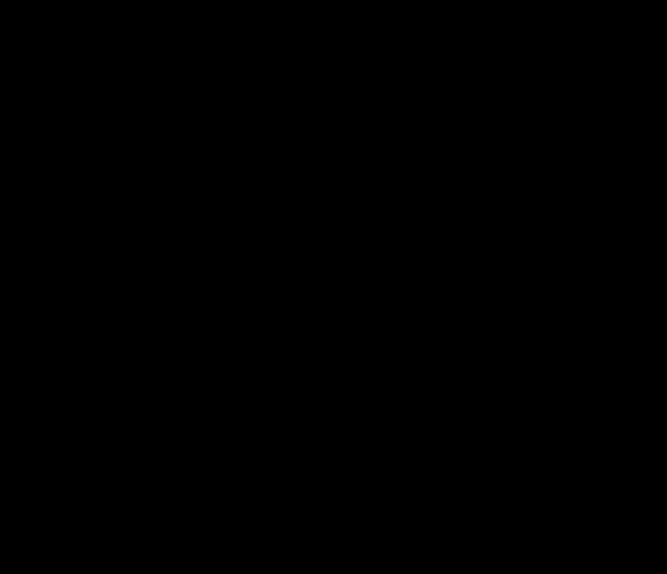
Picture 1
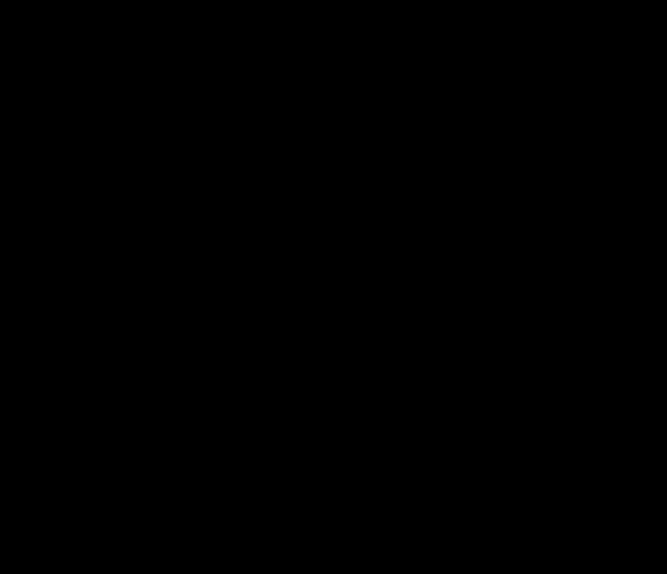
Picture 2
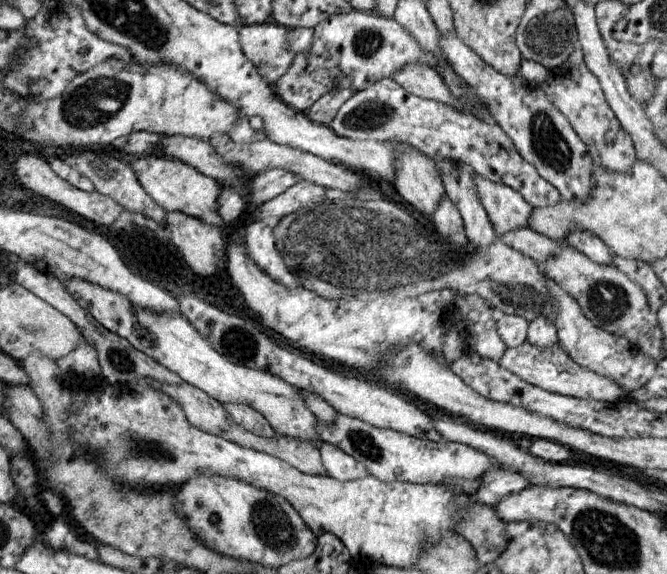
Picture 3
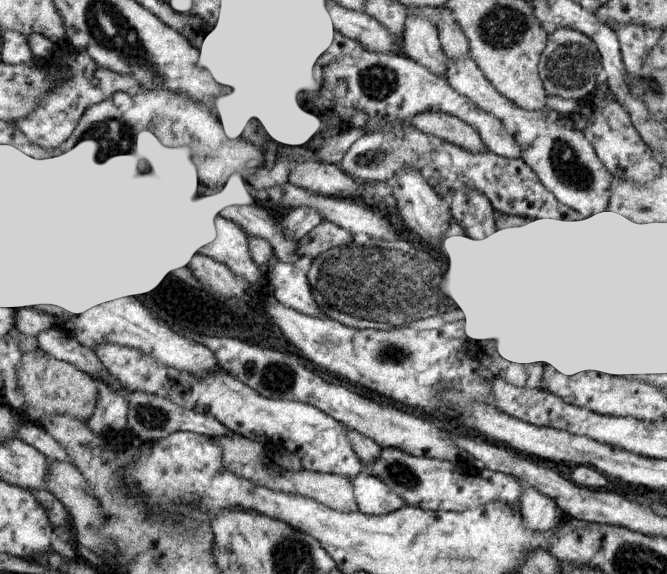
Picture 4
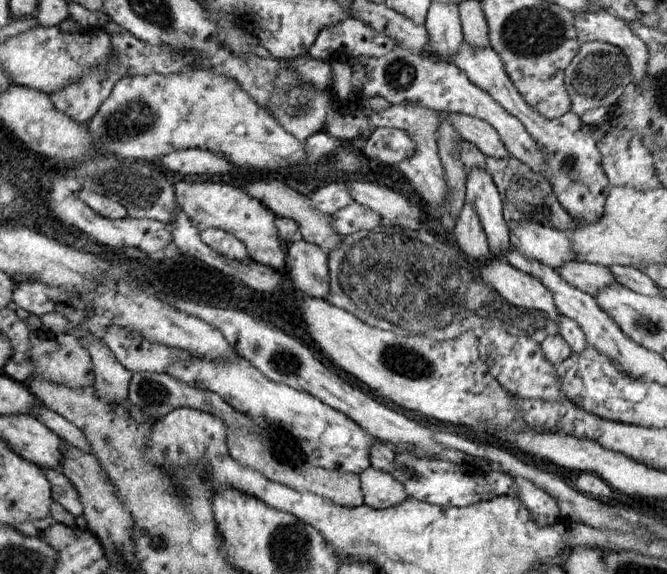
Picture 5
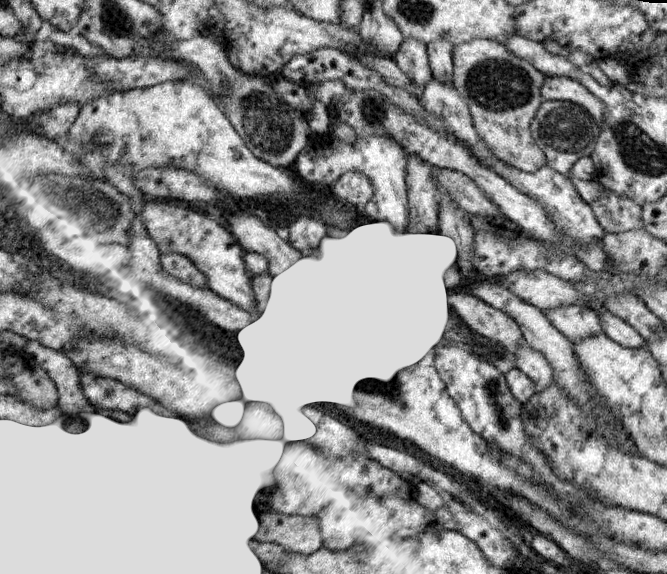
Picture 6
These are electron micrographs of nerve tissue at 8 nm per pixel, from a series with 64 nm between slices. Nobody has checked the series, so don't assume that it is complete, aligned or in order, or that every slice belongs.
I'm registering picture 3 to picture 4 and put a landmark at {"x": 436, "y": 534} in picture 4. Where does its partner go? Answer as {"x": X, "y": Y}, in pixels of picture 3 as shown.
{"x": 393, "y": 501}

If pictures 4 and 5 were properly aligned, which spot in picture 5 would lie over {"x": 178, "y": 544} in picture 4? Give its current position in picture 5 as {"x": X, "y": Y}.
{"x": 179, "y": 530}

